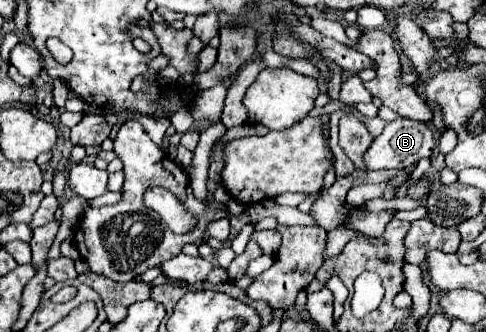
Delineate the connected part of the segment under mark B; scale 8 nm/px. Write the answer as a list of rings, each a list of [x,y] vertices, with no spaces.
[[[394,120],[390,122],[380,136],[374,138],[372,146],[364,154],[366,170],[386,170],[386,168],[406,168],[416,164],[420,158],[430,158],[436,148],[434,132],[430,126],[414,122],[414,120]]]

